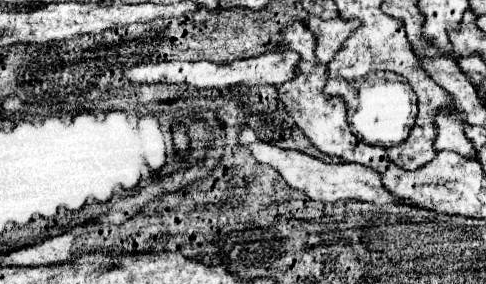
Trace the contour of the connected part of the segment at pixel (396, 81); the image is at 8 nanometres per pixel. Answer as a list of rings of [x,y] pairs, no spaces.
[[[370,71],[358,81],[330,79],[324,91],[328,95],[340,95],[346,101],[350,129],[358,139],[362,139],[368,145],[392,147],[392,145],[404,143],[414,125],[416,109],[412,107],[416,103],[416,95],[408,87],[406,79],[390,71]]]

